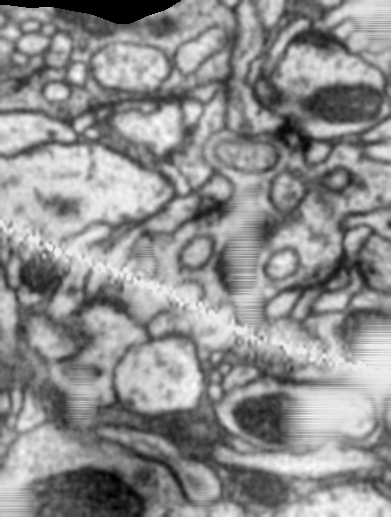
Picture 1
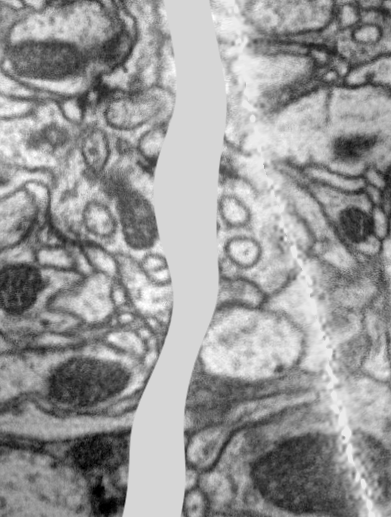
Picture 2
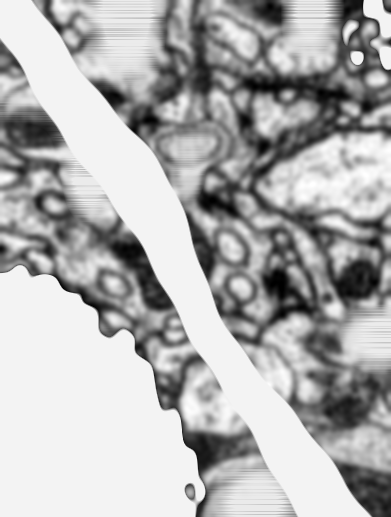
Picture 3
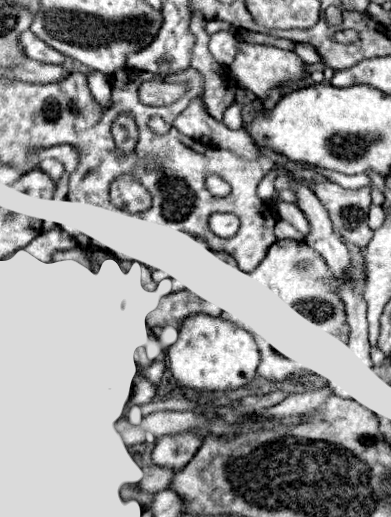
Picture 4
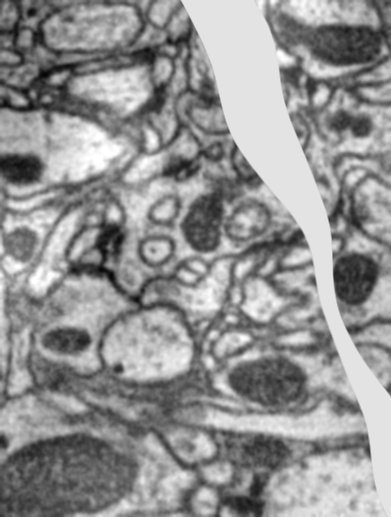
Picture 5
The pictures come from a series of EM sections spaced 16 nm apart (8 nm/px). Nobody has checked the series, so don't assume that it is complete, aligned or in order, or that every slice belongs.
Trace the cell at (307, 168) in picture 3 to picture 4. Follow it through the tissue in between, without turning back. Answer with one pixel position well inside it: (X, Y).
(355, 131)

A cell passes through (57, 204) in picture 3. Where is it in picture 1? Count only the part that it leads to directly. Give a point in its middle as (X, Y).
(336, 181)

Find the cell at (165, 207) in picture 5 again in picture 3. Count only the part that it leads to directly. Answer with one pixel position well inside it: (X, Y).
(231, 248)

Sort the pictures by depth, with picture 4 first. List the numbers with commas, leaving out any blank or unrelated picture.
4, 5, 2, 1, 3

